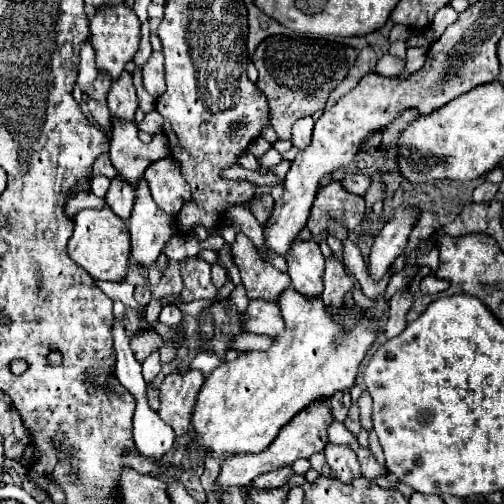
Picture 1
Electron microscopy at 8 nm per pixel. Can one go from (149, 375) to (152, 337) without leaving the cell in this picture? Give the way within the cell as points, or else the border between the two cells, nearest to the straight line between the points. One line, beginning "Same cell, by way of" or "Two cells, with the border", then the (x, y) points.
Two cells, with the border (142, 364), (151, 353), (159, 350)

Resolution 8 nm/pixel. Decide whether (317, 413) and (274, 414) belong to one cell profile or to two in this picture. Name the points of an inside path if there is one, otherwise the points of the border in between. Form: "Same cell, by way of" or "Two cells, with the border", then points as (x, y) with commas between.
Two cells, with the border (222, 461), (227, 457), (244, 455), (245, 453), (263, 452), (272, 444), (280, 430), (296, 414), (299, 414), (302, 410), (316, 402), (330, 401)

